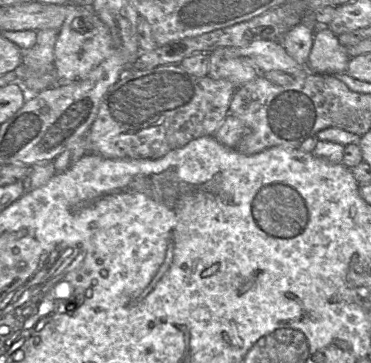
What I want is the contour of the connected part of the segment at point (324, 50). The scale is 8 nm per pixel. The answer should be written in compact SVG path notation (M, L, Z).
M321 26L314 34L307 70L322 75L339 75L346 73L349 60L350 56L338 37L329 27Z

